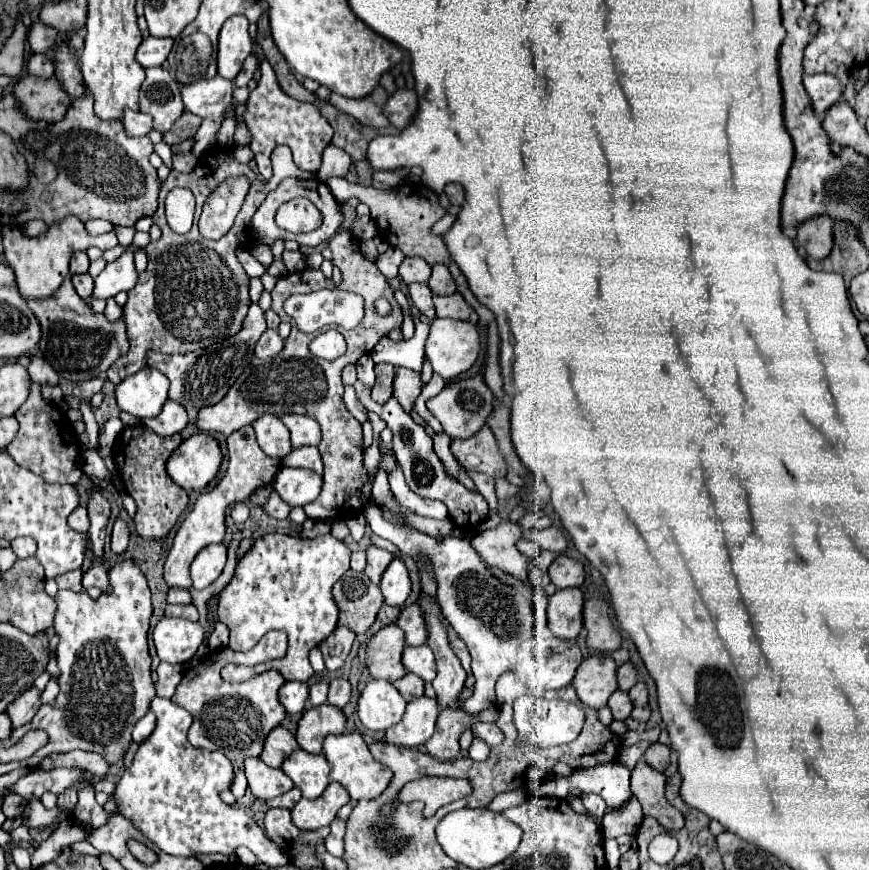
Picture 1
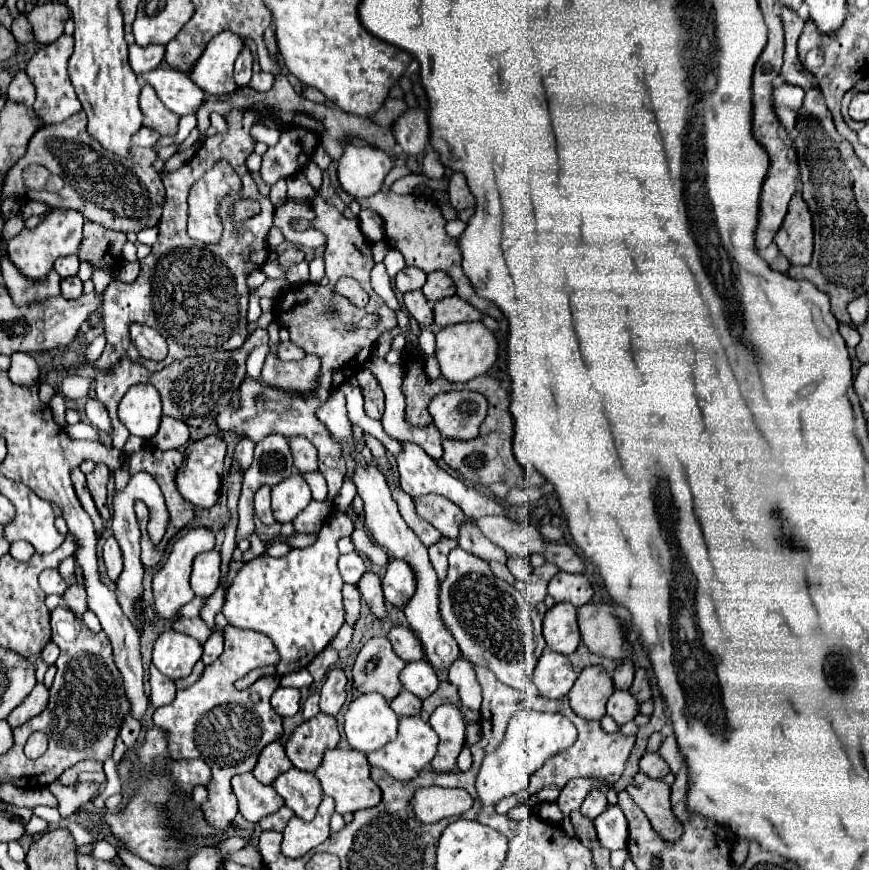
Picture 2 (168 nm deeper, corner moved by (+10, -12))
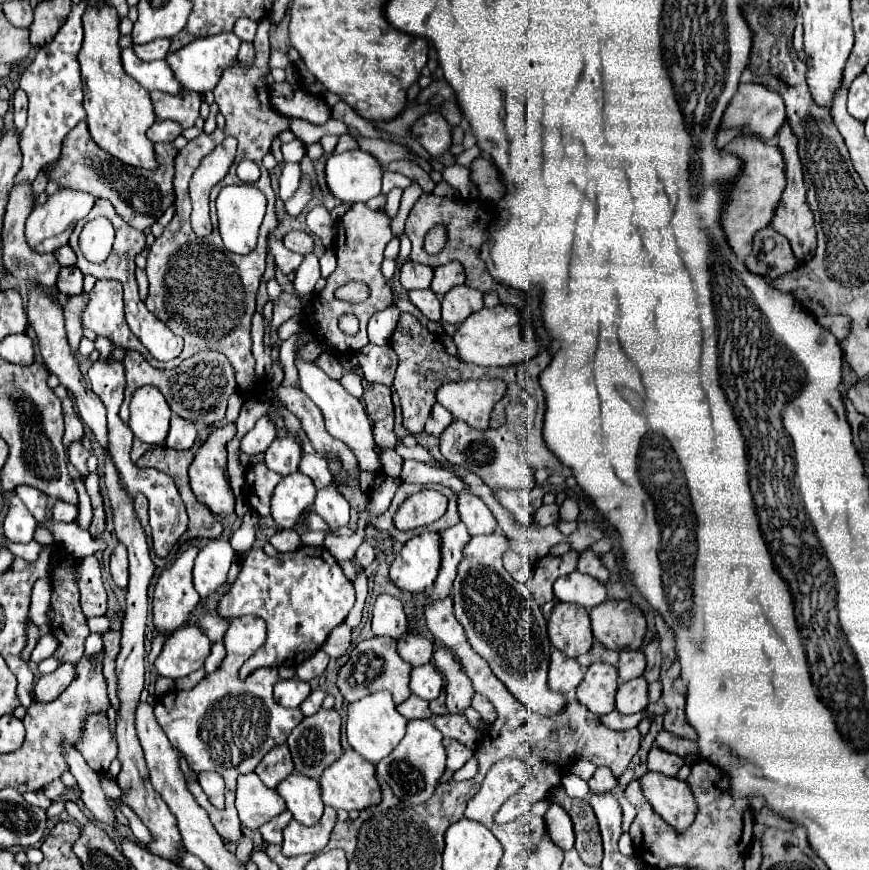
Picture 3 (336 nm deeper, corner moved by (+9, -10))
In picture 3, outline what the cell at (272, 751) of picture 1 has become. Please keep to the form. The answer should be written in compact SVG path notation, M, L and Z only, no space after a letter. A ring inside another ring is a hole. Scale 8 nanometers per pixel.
M276 745L270 749L264 759L256 767L256 775L262 779L262 783L270 789L274 789L282 779L286 779L294 771L292 757L288 751L288 745Z

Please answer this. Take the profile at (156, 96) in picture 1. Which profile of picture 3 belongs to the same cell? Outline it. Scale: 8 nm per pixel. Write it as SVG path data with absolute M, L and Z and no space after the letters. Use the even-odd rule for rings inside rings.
M154 91L154 93L150 93L150 99L154 105L156 121L160 121L160 119L178 121L182 125L182 129L188 129L194 125L194 121L198 119L200 103L202 103L200 95L194 91L186 91L182 97L172 97L168 93Z

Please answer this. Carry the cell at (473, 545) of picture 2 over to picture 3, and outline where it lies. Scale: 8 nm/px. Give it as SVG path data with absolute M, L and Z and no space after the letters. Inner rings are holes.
M472 493L458 495L458 513L470 535L486 535L496 531L494 515L486 507L486 503Z

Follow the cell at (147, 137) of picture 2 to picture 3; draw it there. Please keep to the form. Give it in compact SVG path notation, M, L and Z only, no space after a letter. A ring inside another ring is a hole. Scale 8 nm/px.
M158 121L148 129L148 137L150 141L156 143L166 143L166 141L174 141L178 135L182 133L182 127L176 121Z

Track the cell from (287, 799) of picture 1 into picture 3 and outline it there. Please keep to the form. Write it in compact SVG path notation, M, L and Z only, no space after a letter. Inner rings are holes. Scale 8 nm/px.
M284 811L278 817L272 817L268 823L264 823L258 831L262 833L266 843L278 843L280 845L282 843L282 831L290 823L290 819L292 819L292 813Z

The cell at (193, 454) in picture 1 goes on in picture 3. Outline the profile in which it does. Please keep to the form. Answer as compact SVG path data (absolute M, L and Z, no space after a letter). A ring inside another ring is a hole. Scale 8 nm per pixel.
M228 423L224 427L218 427L210 433L210 437L200 445L200 449L196 451L196 457L188 469L188 477L190 477L190 487L192 493L196 495L196 499L200 503L204 503L214 515L230 515L234 511L234 493L230 489L228 477L226 477L226 445L234 439L236 433L236 425ZM224 467L224 471L222 471Z

